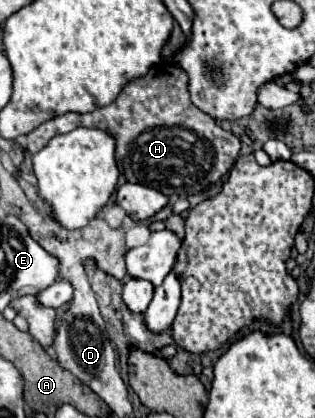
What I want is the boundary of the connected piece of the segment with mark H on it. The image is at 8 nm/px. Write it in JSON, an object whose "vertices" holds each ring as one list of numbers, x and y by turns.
{"vertices":[[158,63,144,77,128,83,108,107,90,113,58,115,26,135,26,151,38,153,54,135,76,127,106,131,116,139,116,163,130,183,152,187,164,195,192,195,224,177,238,157,240,141,200,111,188,93,188,75,176,63]]}

